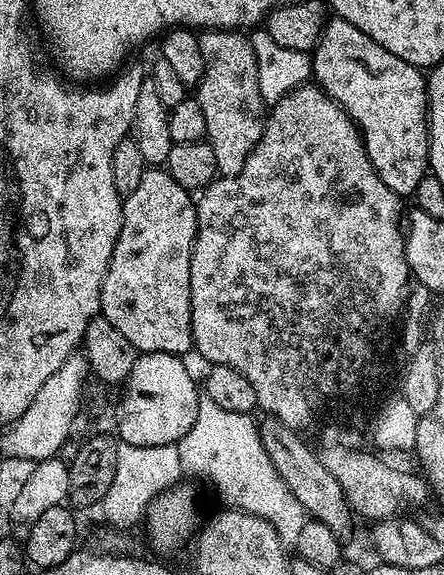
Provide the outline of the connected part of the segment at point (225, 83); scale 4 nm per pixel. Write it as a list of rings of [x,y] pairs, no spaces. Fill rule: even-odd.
[[[204,30],[199,40],[204,71],[200,85],[195,87],[194,97],[202,104],[202,113],[206,116],[206,141],[214,148],[216,173],[221,178],[233,178],[242,172],[250,152],[264,131],[262,123],[266,118],[266,103],[258,88],[258,60],[254,56],[251,41],[243,33],[234,30]]]

